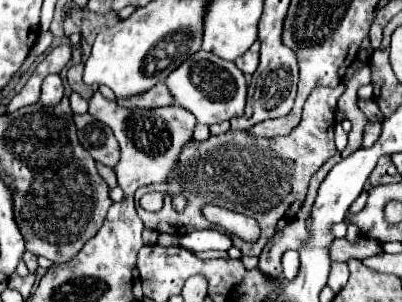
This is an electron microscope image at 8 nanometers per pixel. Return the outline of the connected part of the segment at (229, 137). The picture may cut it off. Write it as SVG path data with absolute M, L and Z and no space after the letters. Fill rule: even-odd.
M343 83L333 89L315 87L303 107L301 123L289 135L273 139L255 139L247 131L229 129L227 133L213 135L203 143L187 143L187 147L179 155L179 167L167 183L147 185L135 193L135 205L141 221L149 229L157 229L159 233L173 233L177 237L199 229L217 229L215 225L207 223L199 211L203 203L217 203L221 207L251 215L259 221L261 237L257 243L243 243L241 239L233 239L233 245L239 247L243 255L261 255L265 243L277 231L279 221L295 219L295 213L305 201L309 179L313 177L313 173L317 173L319 167L337 153L333 143L335 103L343 91ZM151 191L159 191L165 195L163 209L157 213L147 213L139 207L141 195ZM171 193L183 193L187 197L187 207L183 213L177 213L171 207Z

